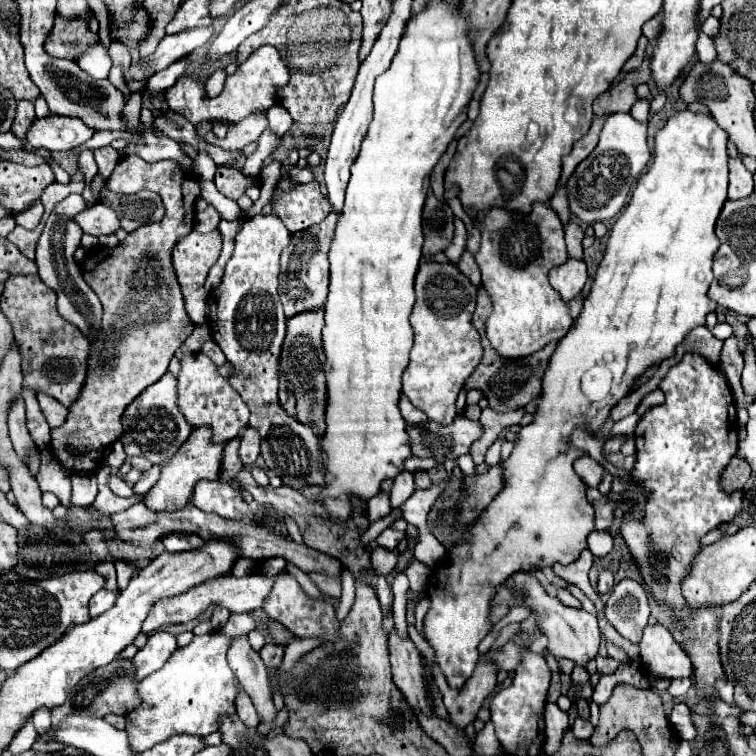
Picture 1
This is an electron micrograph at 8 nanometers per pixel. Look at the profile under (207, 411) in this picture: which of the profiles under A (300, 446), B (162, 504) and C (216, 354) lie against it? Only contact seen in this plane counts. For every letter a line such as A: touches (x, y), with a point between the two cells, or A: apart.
A: touches (240, 398)
B: touches (211, 434)
C: touches (209, 358)

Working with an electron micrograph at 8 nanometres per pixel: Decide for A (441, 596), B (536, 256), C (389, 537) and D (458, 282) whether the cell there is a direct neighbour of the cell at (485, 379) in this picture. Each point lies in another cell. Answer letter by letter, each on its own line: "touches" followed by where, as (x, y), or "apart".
A: touches (542, 377)
B: touches (486, 330)
C: apart
D: touches (479, 336)

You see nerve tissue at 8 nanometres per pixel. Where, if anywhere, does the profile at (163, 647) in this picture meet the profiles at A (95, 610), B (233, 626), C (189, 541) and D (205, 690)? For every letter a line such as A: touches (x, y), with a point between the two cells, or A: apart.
A: apart
B: apart
C: apart
D: touches (160, 667)

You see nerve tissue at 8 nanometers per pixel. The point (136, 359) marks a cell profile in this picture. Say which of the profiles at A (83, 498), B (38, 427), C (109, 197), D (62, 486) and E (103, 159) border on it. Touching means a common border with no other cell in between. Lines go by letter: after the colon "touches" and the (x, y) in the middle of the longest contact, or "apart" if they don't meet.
A: touches (83, 473)
B: touches (50, 437)
C: touches (138, 192)
D: touches (58, 462)
E: touches (114, 168)

